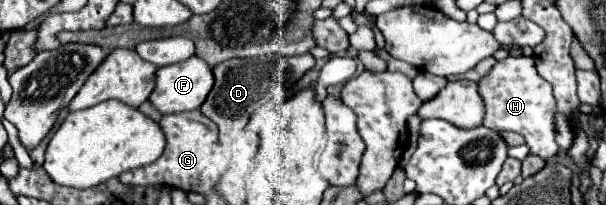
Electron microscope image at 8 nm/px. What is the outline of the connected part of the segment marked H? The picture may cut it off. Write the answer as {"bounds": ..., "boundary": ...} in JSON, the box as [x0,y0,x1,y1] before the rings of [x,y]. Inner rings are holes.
{"bounds":[479,57,559,161],"boundary":[[[513,57],[499,61],[481,81],[479,91],[485,101],[485,121],[483,125],[495,131],[515,131],[521,133],[531,147],[533,155],[539,155],[545,161],[551,161],[559,153],[555,141],[555,97],[551,85],[539,77],[535,71],[535,61],[531,57]]]}

